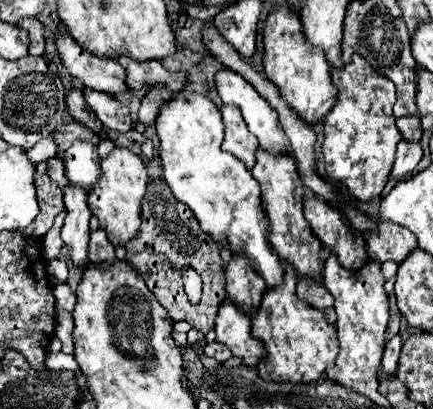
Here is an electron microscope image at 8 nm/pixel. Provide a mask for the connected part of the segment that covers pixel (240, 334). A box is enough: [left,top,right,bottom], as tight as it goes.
[214,300,266,366]

